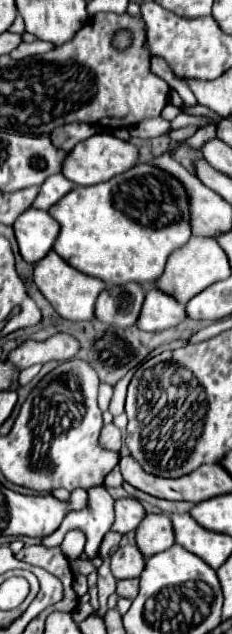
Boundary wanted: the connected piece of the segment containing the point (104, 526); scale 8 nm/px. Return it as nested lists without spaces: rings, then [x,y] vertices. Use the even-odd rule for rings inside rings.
[[[103,486],[91,488],[87,508],[83,508],[79,512],[69,512],[65,516],[63,524],[57,528],[57,532],[45,536],[41,540],[41,544],[43,546],[59,546],[65,530],[79,528],[87,536],[87,556],[95,558],[99,544],[101,544],[103,536],[109,532],[111,524],[113,524],[113,498],[109,496],[109,492]]]

